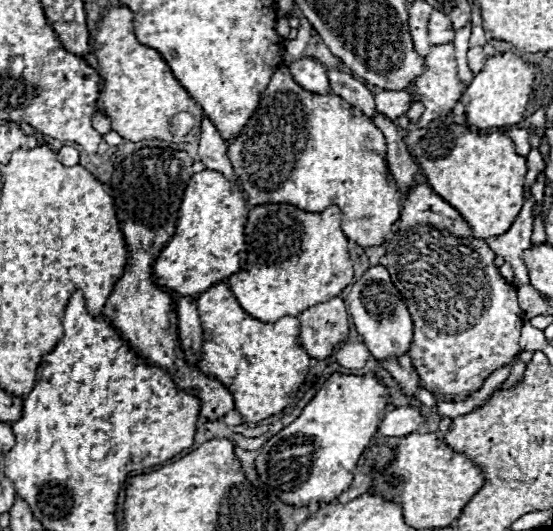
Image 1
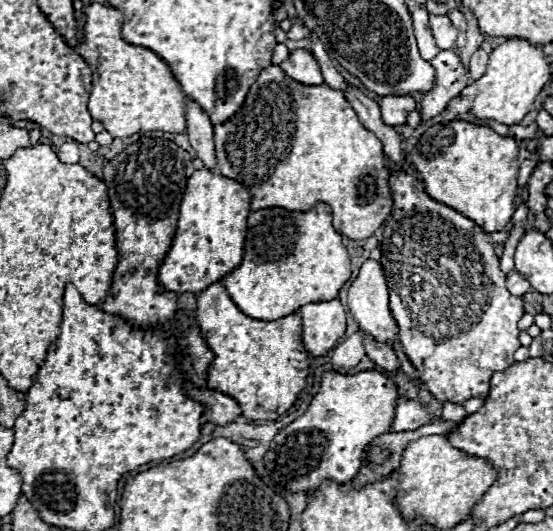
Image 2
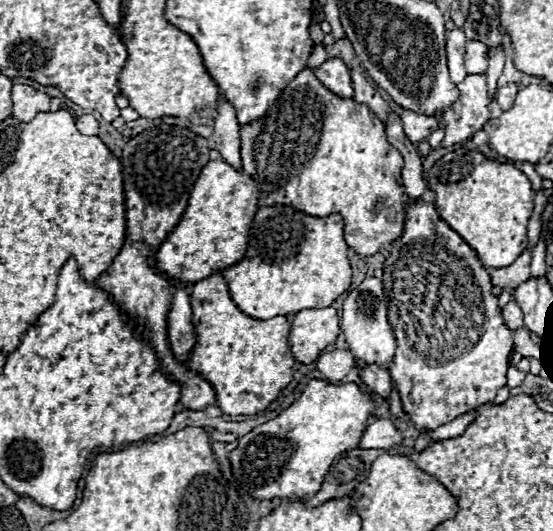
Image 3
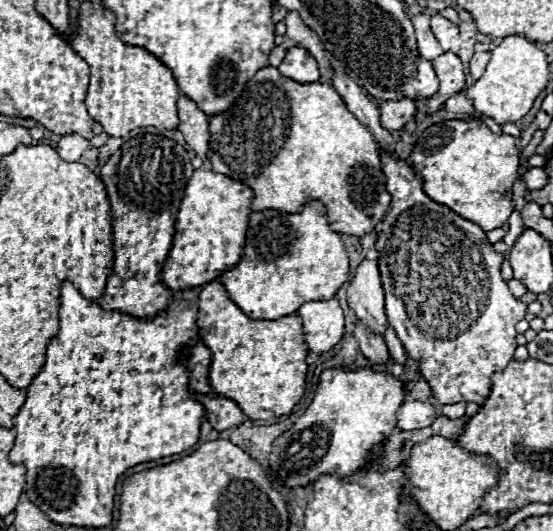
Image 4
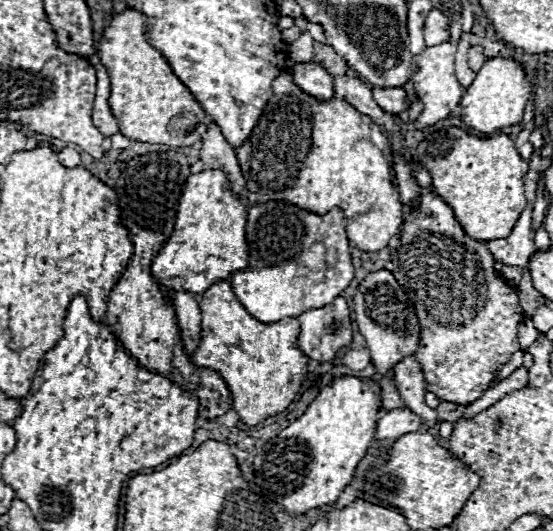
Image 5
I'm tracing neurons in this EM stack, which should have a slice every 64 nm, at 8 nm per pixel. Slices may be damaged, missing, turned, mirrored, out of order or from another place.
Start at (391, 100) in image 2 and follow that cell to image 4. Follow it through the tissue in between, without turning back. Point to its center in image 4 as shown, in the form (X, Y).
(394, 114)

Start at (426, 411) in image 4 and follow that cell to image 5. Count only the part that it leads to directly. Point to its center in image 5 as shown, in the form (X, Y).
(396, 422)

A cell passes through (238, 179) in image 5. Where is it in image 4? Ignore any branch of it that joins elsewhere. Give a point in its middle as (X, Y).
(194, 123)

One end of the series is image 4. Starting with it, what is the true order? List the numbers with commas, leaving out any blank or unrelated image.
4, 2, 3, 1, 5

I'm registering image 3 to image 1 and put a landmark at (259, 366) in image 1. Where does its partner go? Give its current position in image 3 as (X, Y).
(244, 362)

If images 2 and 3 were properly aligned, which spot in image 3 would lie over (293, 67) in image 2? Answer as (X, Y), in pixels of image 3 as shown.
(323, 72)

